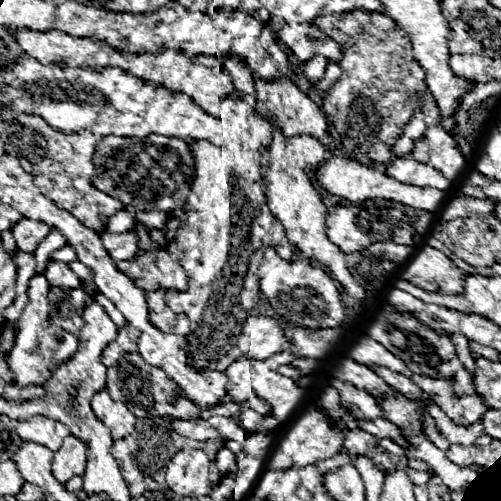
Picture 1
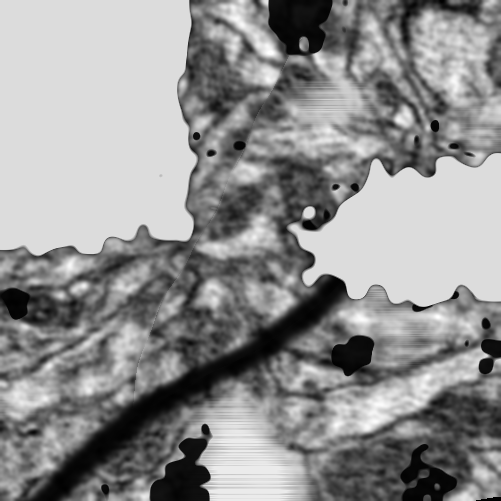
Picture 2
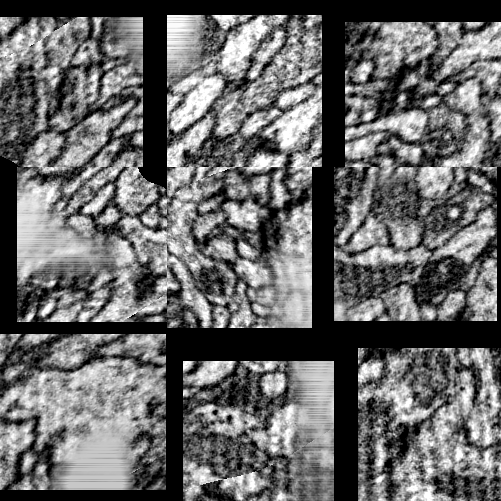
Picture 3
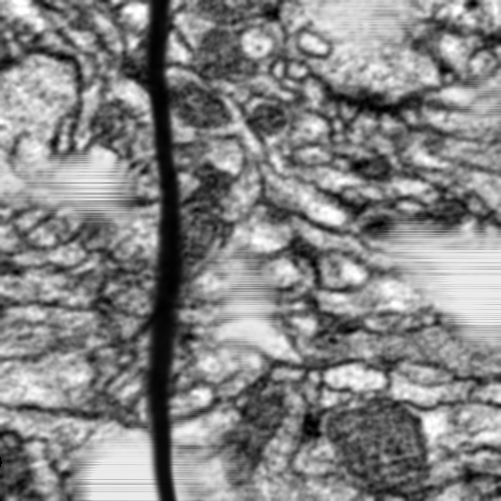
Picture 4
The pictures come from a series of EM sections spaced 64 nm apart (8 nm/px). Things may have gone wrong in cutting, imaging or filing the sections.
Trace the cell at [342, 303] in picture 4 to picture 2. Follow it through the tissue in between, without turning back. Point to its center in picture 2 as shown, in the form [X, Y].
[17, 398]

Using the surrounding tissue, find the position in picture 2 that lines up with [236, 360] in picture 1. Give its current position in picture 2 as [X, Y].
[260, 177]

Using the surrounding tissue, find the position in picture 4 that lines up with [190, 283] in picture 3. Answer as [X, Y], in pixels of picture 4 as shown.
[251, 132]

